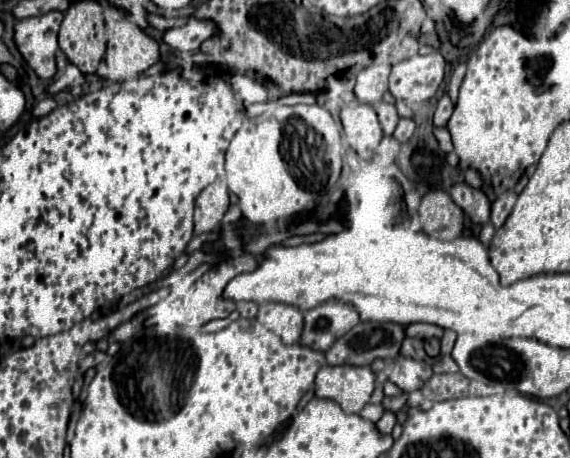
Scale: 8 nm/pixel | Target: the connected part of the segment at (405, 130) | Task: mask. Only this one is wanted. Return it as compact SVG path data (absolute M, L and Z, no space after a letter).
M406 117L406 119L400 119L398 125L396 125L396 131L394 131L394 137L398 141L408 141L414 133L416 125L414 125L414 119L412 117Z

